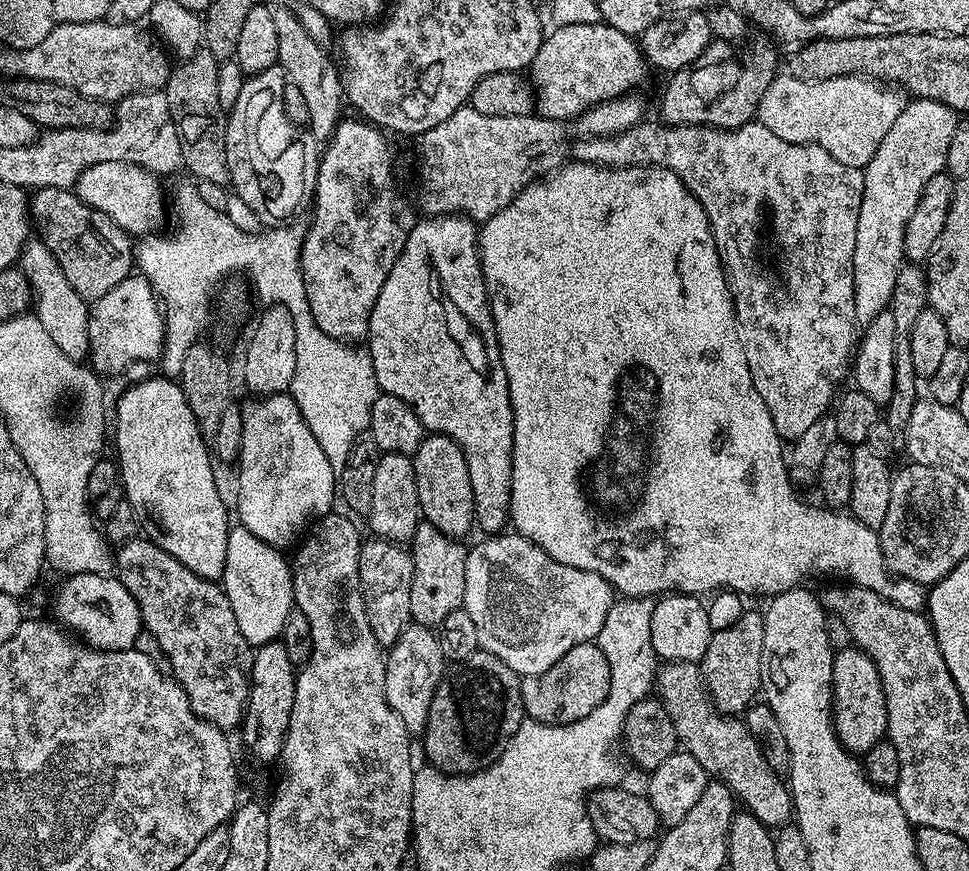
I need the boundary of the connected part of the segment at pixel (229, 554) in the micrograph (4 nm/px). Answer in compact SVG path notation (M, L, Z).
M243 526L229 527L222 587L226 598L230 598L230 606L234 606L234 618L238 618L238 630L242 630L246 642L250 645L259 646L279 641L284 631L286 618L294 607L292 569L286 556L284 560L284 555L281 549L267 544L265 540L258 538Z

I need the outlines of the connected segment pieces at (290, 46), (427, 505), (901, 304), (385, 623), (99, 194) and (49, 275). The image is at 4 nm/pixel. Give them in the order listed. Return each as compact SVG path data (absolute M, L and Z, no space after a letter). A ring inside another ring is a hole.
M291 7L272 8L274 27L278 30L278 64L283 68L288 83L300 95L304 108L308 111L307 131L317 142L327 142L332 137L332 131L342 119L340 107L345 107L344 82L337 61L327 56L325 45L314 42L306 32L306 26L296 16Z
M425 435L422 446L412 457L414 478L418 482L418 502L420 515L427 523L434 525L442 534L464 538L476 524L474 510L474 490L470 486L470 470L466 458L458 446L448 436Z
M916 262L905 263L898 270L890 305L890 311L894 314L894 330L896 331L896 341L894 342L894 394L890 396L890 402L882 412L882 419L890 426L890 430L897 438L903 437L906 426L910 422L912 408L918 399L918 393L916 393L918 377L914 370L914 361L910 355L910 330L914 318L918 318L918 314L922 314L922 310L927 307L929 307L928 277L925 269Z
M365 539L360 545L358 578L366 606L366 618L370 618L370 630L374 630L374 638L378 638L380 647L387 650L394 642L398 642L402 630L412 620L410 582L414 578L414 562L411 551L404 544L395 544L393 540Z
M115 160L114 162L98 162L89 164L84 173L78 177L74 185L74 191L82 202L86 202L91 208L97 208L133 238L143 238L155 233L164 224L164 204L166 208L166 196L160 189L161 177L157 173L148 171L140 164L131 164L129 160Z
M31 239L25 244L18 266L32 287L34 315L39 322L42 322L43 329L54 338L58 350L62 350L62 354L66 354L66 358L77 362L83 361L89 355L89 301L82 299L78 290L74 290L74 286L70 286L56 256L51 254L49 248L39 239Z

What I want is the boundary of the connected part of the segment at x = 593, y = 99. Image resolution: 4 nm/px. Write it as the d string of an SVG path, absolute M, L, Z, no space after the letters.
M599 22L553 27L532 59L531 72L535 111L545 120L569 122L602 102L629 95L647 78L650 68L633 37Z

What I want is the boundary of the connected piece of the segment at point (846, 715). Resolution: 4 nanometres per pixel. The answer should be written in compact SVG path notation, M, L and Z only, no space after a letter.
M858 647L841 648L833 655L832 719L836 726L836 737L853 754L866 753L870 746L885 739L888 719L882 678L878 674L876 663Z

